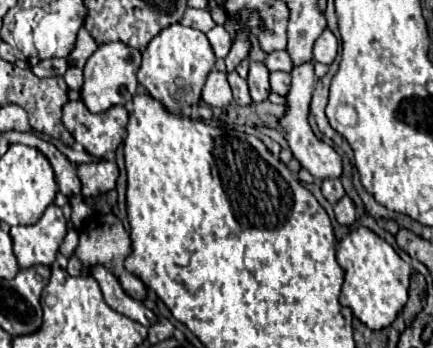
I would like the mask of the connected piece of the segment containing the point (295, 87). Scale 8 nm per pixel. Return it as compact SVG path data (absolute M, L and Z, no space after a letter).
M304 63L296 69L292 69L292 85L290 91L286 95L286 111L282 113L282 117L278 119L284 139L290 147L290 151L294 153L294 157L300 161L300 165L304 169L308 169L316 179L328 179L328 177L340 177L342 173L342 159L340 155L326 145L324 141L320 141L310 123L308 123L308 115L310 115L310 101L312 101L312 93L314 93L314 63Z

